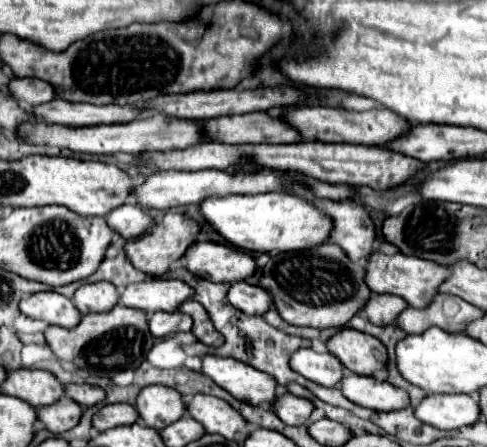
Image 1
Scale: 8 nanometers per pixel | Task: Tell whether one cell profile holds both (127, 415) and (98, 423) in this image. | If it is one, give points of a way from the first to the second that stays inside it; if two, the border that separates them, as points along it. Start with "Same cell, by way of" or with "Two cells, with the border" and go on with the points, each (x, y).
Same cell, by way of (112, 421)

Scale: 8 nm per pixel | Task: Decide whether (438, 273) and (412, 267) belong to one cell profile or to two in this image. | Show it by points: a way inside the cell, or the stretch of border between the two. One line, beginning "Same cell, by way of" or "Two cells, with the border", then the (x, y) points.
Same cell, by way of (423, 264)

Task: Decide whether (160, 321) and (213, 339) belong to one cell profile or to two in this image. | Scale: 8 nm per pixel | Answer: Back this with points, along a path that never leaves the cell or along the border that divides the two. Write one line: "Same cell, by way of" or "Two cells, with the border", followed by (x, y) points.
Two cells, with the border (178, 311), (183, 312), (183, 314), (188, 314), (192, 318), (191, 331)

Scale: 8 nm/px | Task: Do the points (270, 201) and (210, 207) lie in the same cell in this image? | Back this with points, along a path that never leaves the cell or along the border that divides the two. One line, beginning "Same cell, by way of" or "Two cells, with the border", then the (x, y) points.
Same cell, by way of (241, 212)

